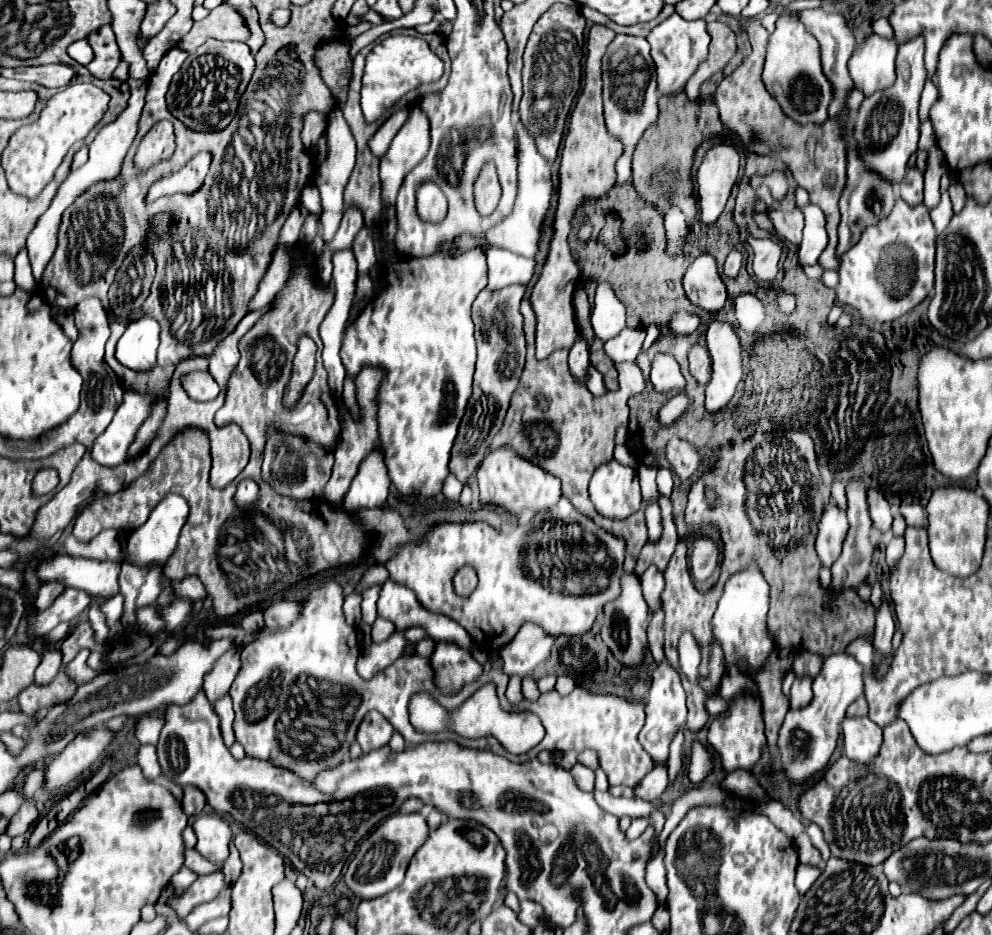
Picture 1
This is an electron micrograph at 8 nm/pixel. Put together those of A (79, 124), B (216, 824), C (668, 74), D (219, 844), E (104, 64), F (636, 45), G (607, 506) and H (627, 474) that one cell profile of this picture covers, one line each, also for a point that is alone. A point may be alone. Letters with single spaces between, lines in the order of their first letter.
A
B D
C
E
F
G H

